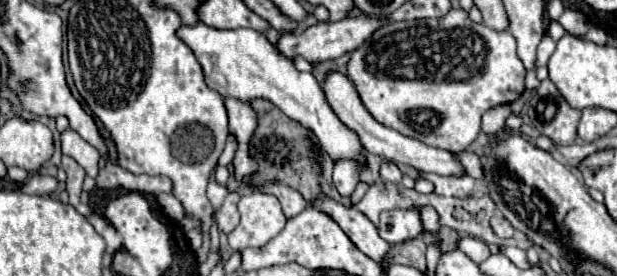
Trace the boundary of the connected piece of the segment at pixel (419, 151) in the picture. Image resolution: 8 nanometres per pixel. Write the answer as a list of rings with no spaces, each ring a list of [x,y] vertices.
[[[329,73],[325,83],[323,83],[323,91],[327,95],[327,103],[333,107],[335,115],[347,125],[347,127],[353,127],[353,131],[357,131],[363,147],[373,153],[373,155],[379,155],[383,159],[389,159],[389,161],[397,161],[397,163],[405,163],[405,165],[411,165],[415,167],[417,171],[421,173],[437,173],[437,175],[453,175],[453,177],[463,177],[467,175],[465,167],[459,163],[457,155],[451,153],[451,151],[445,151],[445,149],[439,149],[439,147],[431,147],[431,145],[425,145],[421,143],[419,139],[413,139],[413,137],[405,137],[401,135],[399,131],[391,129],[391,127],[385,127],[381,125],[379,121],[373,119],[373,115],[365,109],[365,105],[361,103],[359,95],[357,95],[357,89],[355,85],[341,73]]]

